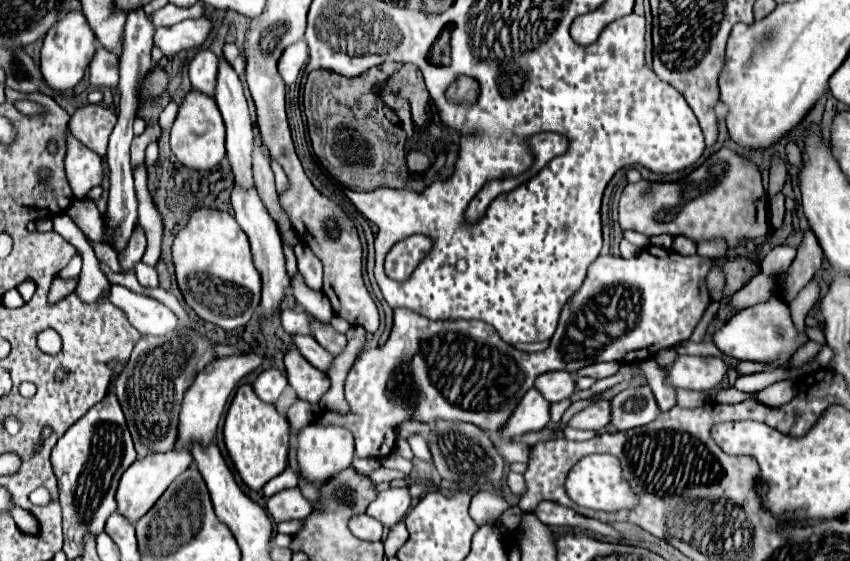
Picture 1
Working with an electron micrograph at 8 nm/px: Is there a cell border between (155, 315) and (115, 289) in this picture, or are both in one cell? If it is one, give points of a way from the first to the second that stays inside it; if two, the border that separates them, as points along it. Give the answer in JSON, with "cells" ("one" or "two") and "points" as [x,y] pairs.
{"cells":"one","points":[[135,303]]}

